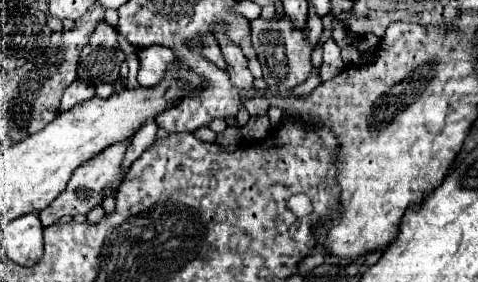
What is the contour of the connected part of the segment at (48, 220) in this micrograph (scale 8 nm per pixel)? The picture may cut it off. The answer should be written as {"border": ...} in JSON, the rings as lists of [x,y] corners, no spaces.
{"border":[[[127,137],[125,141],[119,141],[107,149],[103,149],[101,153],[97,153],[95,157],[91,157],[89,161],[85,161],[71,177],[71,181],[67,183],[67,189],[51,203],[47,205],[47,209],[41,209],[39,211],[39,219],[43,223],[43,227],[49,227],[53,223],[57,223],[61,217],[65,215],[77,215],[77,213],[83,213],[87,215],[91,209],[95,209],[97,205],[103,205],[105,197],[117,193],[121,181],[123,181],[123,175],[121,175],[121,169],[123,169],[123,159],[125,159],[125,151],[127,147],[131,145],[131,137]]]}

